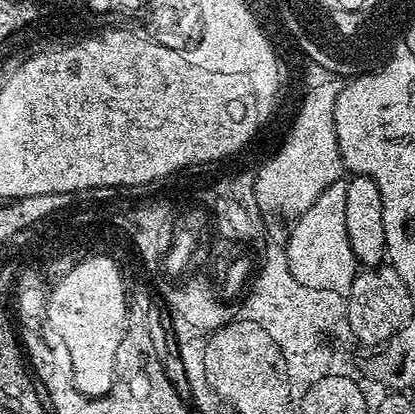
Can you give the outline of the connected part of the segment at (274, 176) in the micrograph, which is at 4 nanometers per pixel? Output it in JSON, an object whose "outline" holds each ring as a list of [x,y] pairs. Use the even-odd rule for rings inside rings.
{"outline":[[[324,84],[316,88],[305,100],[300,120],[293,128],[292,136],[280,141],[277,153],[262,166],[256,169],[254,178],[254,198],[259,209],[264,212],[282,212],[288,218],[296,218],[306,212],[331,182],[342,179],[343,165],[341,151],[333,139],[332,112],[334,84]],[[342,172],[342,173],[341,173]]]}

